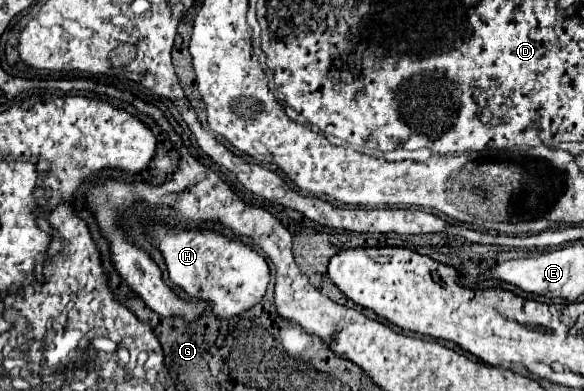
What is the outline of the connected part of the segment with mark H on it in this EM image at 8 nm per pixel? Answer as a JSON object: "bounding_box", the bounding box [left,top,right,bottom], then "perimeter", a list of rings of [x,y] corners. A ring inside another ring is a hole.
{"bounding_box":[152,221,270,319],"perimeter":[[[152,221],[152,237],[158,249],[162,249],[164,253],[170,279],[180,289],[184,289],[192,299],[206,301],[218,319],[232,319],[262,301],[268,281],[270,281],[270,269],[268,269],[266,259],[254,249],[250,249],[248,245],[240,241],[230,241],[214,231],[172,231],[160,221]]]}

